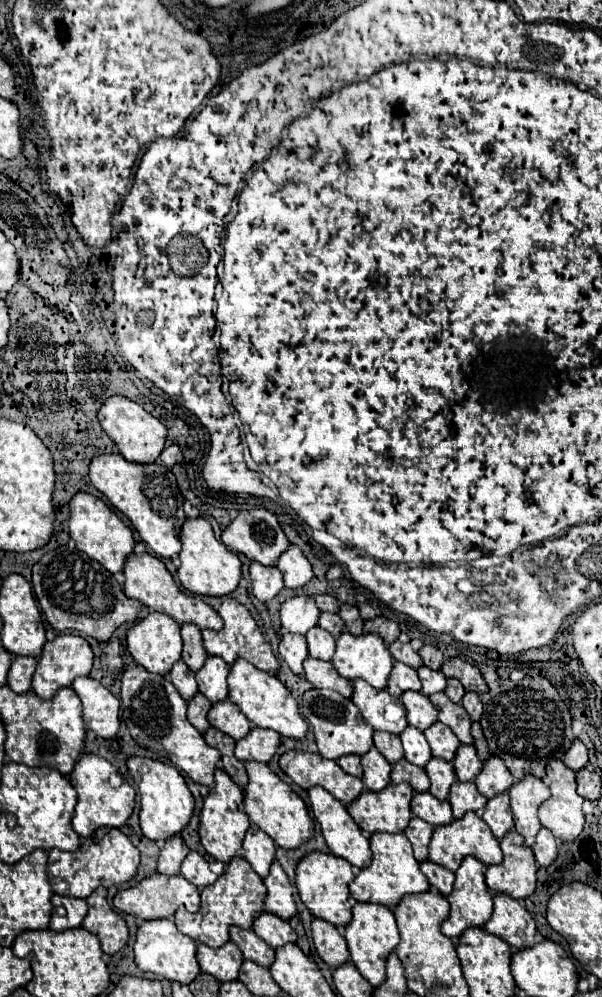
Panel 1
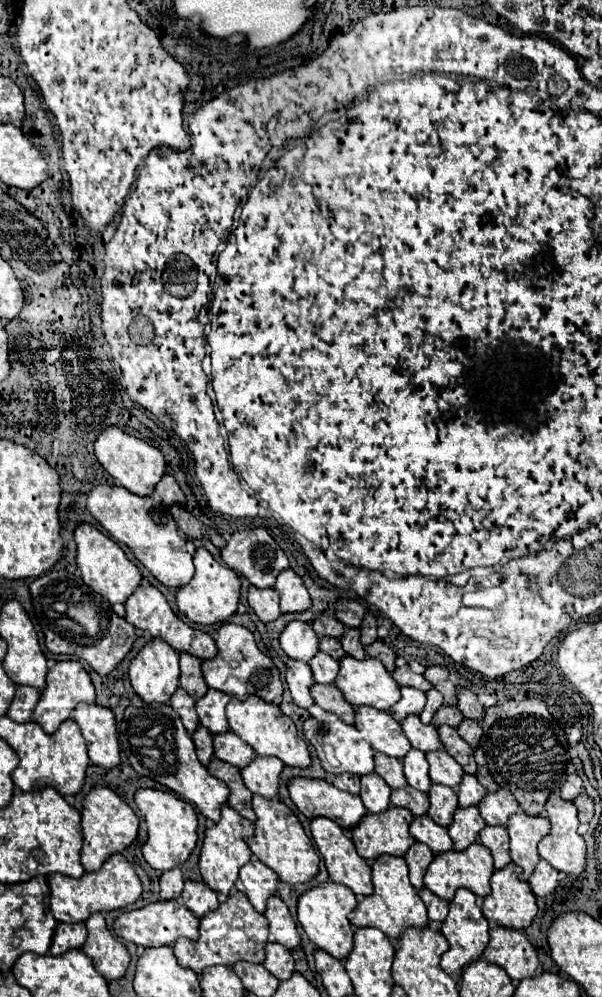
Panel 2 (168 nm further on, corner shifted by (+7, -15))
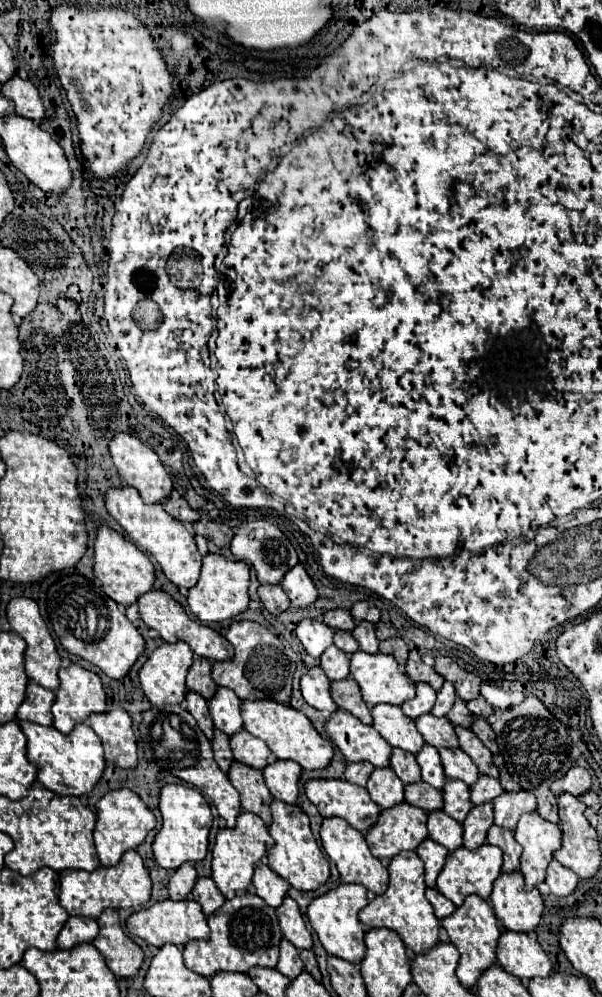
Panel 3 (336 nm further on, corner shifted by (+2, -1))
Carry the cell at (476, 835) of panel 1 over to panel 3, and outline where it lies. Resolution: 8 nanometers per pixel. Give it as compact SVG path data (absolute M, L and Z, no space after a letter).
M481 845L475 851L469 851L465 847L455 849L453 853L449 853L447 861L445 861L445 869L441 869L439 877L437 877L437 889L451 899L455 905L461 905L463 899L471 893L477 893L479 897L487 899L491 889L493 889L493 881L499 877L501 873L501 865L503 865L503 853L501 849L497 849L495 845Z

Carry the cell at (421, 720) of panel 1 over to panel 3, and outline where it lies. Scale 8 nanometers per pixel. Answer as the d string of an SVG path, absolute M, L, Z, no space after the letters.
M425 713L417 717L415 721L417 731L423 735L423 739L433 747L459 747L457 735L453 731L453 725L447 717L435 717L431 713Z

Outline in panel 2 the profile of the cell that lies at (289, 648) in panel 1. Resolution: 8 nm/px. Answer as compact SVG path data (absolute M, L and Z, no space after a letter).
M290 661L288 671L286 671L286 683L288 683L292 699L298 707L310 709L314 705L314 699L310 697L310 687L314 685L314 677L312 677L308 663Z

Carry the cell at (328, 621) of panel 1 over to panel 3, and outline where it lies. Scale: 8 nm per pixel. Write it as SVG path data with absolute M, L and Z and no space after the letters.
M337 629L335 631L335 645L341 649L341 651L345 651L345 653L353 653L353 651L357 651L359 649L359 643L353 639L353 635L351 633L345 633L345 631L341 631L341 629Z

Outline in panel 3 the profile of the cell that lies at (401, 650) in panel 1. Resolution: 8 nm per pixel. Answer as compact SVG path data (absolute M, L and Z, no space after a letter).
M407 661L407 665L405 665L405 673L413 679L413 681L425 681L425 683L429 683L435 691L439 691L441 689L441 685L445 683L445 679L433 669L433 667L429 667L429 665L425 665L425 663L417 663L417 661Z

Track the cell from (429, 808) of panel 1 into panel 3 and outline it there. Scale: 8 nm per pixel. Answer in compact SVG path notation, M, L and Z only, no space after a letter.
M441 809L427 813L427 829L429 829L429 839L447 847L449 851L455 851L457 847L463 845L461 823L449 819L449 815L445 815Z

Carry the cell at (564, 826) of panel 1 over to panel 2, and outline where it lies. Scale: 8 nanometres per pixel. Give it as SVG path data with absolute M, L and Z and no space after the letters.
M552 793L548 797L548 803L546 803L546 815L548 815L550 823L552 823L552 831L550 831L550 835L546 835L540 841L538 853L556 871L562 871L562 873L570 875L572 879L576 879L586 869L586 841L578 835L578 825L580 825L578 811L576 811L574 803L568 803L564 799L560 799L558 793Z

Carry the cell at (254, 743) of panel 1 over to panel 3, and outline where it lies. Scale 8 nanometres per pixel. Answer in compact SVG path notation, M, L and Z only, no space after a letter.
M273 759L263 769L267 789L271 791L271 795L275 799L281 799L285 803L297 803L299 775L301 775L301 765L297 765L295 761L277 761L277 759Z

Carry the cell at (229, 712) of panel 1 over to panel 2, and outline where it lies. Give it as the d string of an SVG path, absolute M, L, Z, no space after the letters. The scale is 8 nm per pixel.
M230 731L228 735L214 735L214 753L220 761L226 761L238 769L248 767L256 757L256 753L242 739L236 739L236 735Z

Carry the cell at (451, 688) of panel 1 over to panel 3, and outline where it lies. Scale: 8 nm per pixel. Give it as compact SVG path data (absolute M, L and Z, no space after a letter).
M457 699L453 703L451 711L447 713L447 719L453 725L461 725L461 727L471 727L471 721L473 721L473 717L471 717L471 713L469 713L469 709L467 709L467 705L465 705L463 699Z

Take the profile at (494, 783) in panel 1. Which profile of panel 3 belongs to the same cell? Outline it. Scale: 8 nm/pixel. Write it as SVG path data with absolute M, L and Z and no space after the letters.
M505 791L497 801L493 801L495 825L505 829L515 829L519 817L527 811L537 809L537 799L529 791Z

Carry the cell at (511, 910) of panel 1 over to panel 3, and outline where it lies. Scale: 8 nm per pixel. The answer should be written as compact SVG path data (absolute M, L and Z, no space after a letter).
M503 931L497 941L497 961L507 973L523 981L533 977L547 977L553 969L535 933Z

